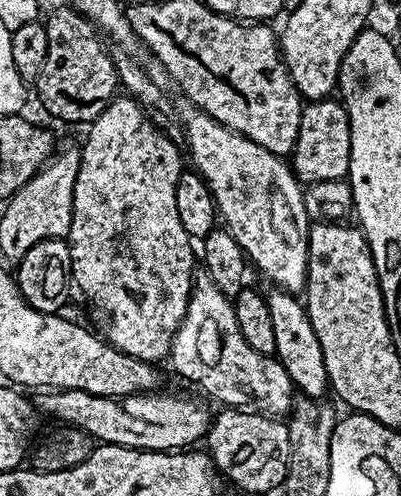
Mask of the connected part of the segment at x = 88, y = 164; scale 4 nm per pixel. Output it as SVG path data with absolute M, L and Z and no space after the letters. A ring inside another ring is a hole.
M128 96L114 97L104 112L88 127L89 135L85 138L85 146L80 147L81 167L75 182L75 196L73 197L73 219L67 235L69 251L71 252L71 278L83 293L89 297L91 305L97 309L101 322L105 325L104 337L109 345L122 350L127 356L135 356L144 362L161 364L170 357L173 348L173 338L181 329L181 322L188 310L189 297L193 292L195 273L193 274L193 246L189 233L179 221L179 208L175 208L175 188L179 184L183 173L181 154L177 151L174 139L166 137L160 128L151 121L133 98Z

